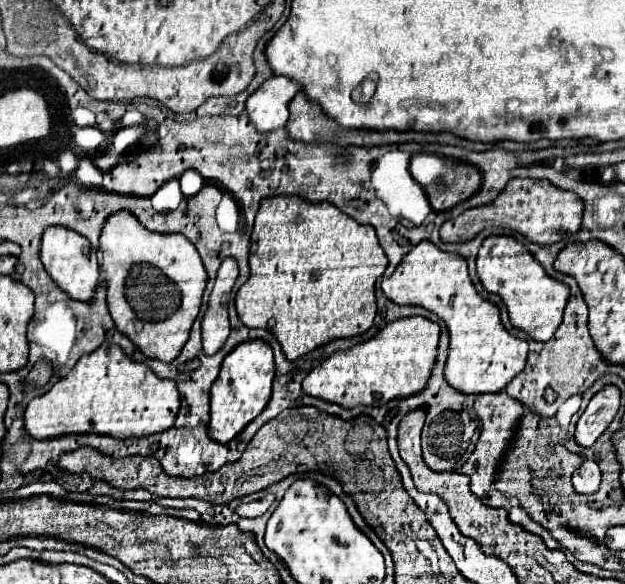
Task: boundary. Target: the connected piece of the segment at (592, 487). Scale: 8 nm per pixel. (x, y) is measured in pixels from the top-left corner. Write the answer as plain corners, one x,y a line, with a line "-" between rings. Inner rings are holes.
583,461
573,473
573,487
577,493
595,493
601,485
601,469
595,461

